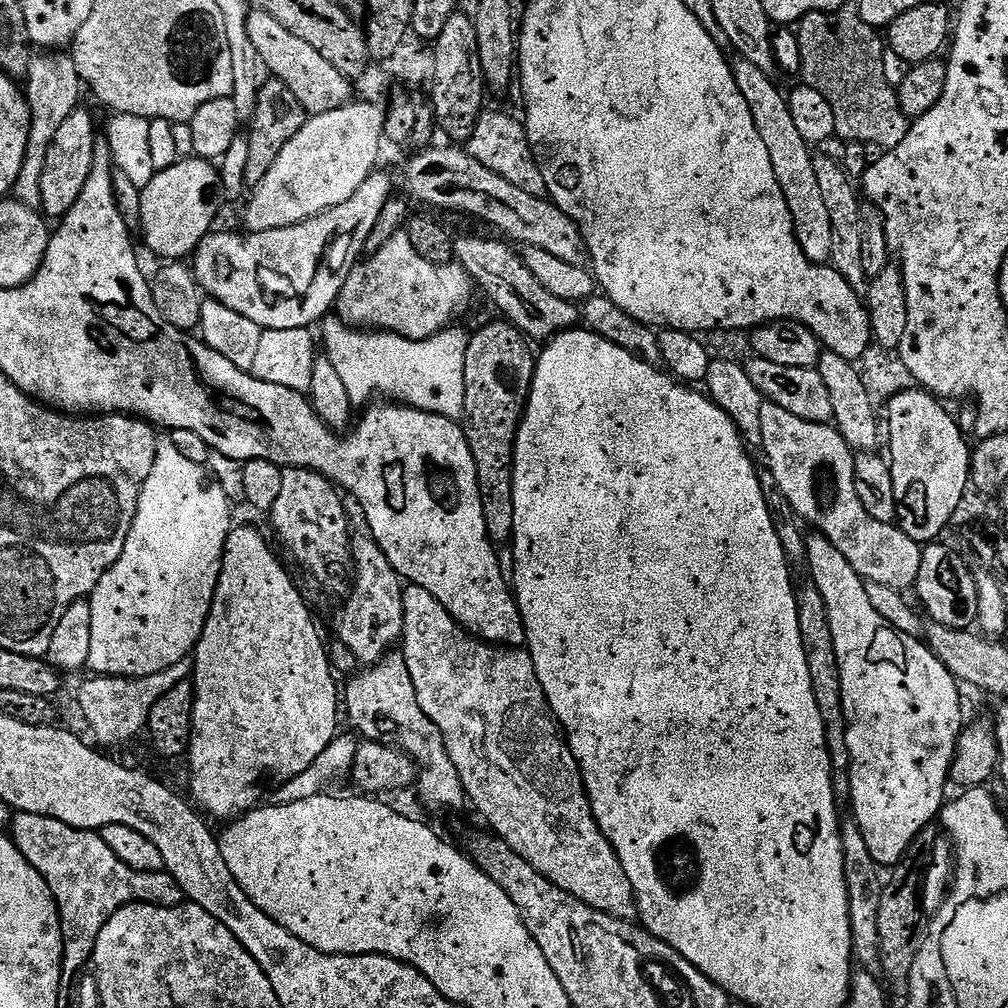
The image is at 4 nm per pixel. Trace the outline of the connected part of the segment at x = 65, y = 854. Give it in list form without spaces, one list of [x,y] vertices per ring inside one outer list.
[[[16,812],[10,821],[10,835],[16,844],[16,849],[26,858],[26,862],[30,862],[30,866],[34,866],[34,870],[38,870],[38,874],[42,874],[46,886],[50,886],[60,911],[60,929],[64,939],[64,966],[60,973],[61,1001],[68,1002],[68,999],[70,999],[69,1001],[73,999],[73,989],[71,992],[68,987],[71,984],[73,987],[78,974],[83,972],[85,966],[88,965],[88,959],[94,954],[94,946],[98,942],[98,934],[102,934],[102,926],[106,926],[108,919],[118,909],[137,902],[157,904],[167,908],[185,903],[186,897],[183,890],[178,886],[178,882],[174,882],[174,878],[169,872],[163,870],[139,872],[126,866],[126,862],[122,862],[122,858],[118,858],[118,854],[114,854],[114,850],[110,850],[110,846],[106,846],[99,831],[87,832],[81,828],[66,826],[66,822],[58,822],[54,818]]]

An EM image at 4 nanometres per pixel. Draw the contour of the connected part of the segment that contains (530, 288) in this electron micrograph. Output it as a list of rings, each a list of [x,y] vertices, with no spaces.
[[[457,235],[454,260],[468,271],[473,285],[492,299],[493,306],[500,311],[497,313],[532,342],[546,342],[557,333],[574,328],[582,318],[579,307],[544,288],[538,278],[534,278],[520,252],[515,252],[507,239],[492,236]]]

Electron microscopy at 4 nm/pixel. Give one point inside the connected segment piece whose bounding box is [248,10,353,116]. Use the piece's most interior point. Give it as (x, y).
(319, 87)

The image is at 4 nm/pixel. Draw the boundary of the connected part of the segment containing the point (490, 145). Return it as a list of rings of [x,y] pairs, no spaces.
[[[485,111],[480,115],[473,134],[466,142],[466,151],[487,169],[513,183],[518,190],[523,190],[534,197],[547,195],[549,189],[546,186],[544,171],[537,166],[529,144],[528,132],[517,117],[514,119],[502,112]]]

